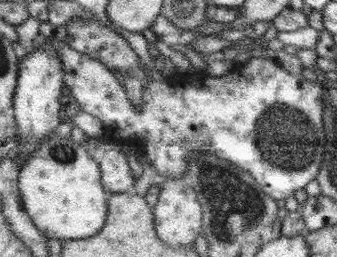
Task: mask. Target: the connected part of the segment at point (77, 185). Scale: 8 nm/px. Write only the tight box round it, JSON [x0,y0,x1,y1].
[18,134,112,240]

